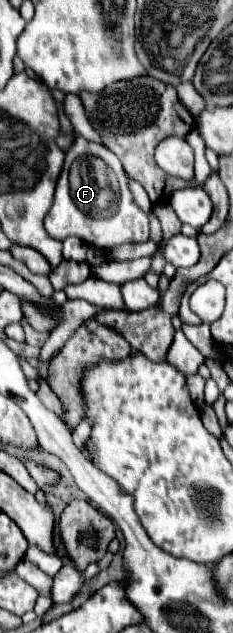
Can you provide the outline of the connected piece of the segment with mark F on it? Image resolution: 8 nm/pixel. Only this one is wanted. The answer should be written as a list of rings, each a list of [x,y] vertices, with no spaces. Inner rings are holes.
[[[77,136],[73,148],[65,152],[65,164],[55,190],[55,202],[45,216],[45,230],[55,240],[77,236],[89,246],[113,250],[125,242],[147,242],[149,218],[135,204],[121,160],[103,144]]]

